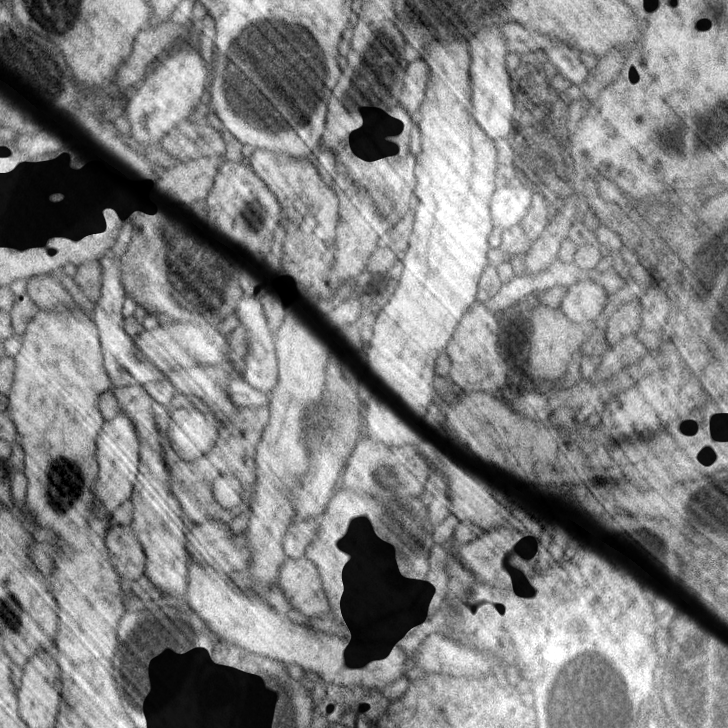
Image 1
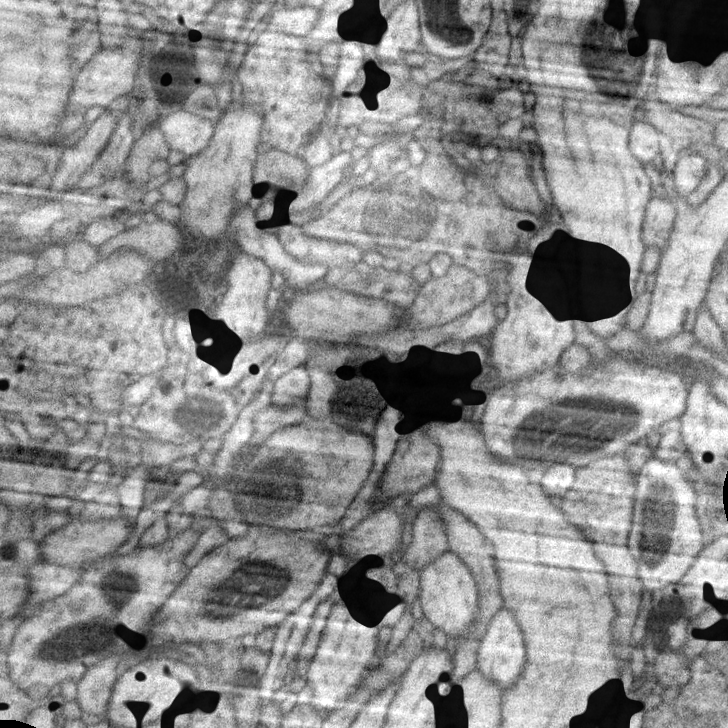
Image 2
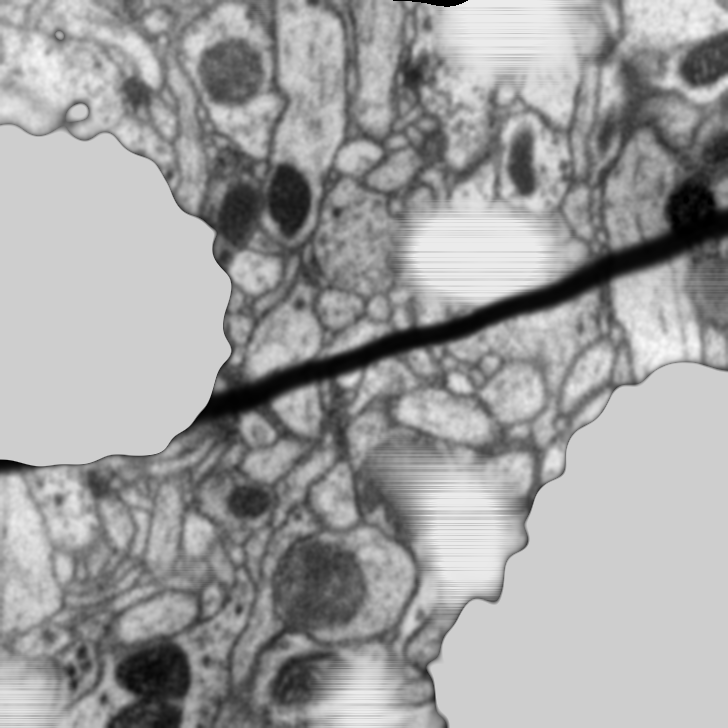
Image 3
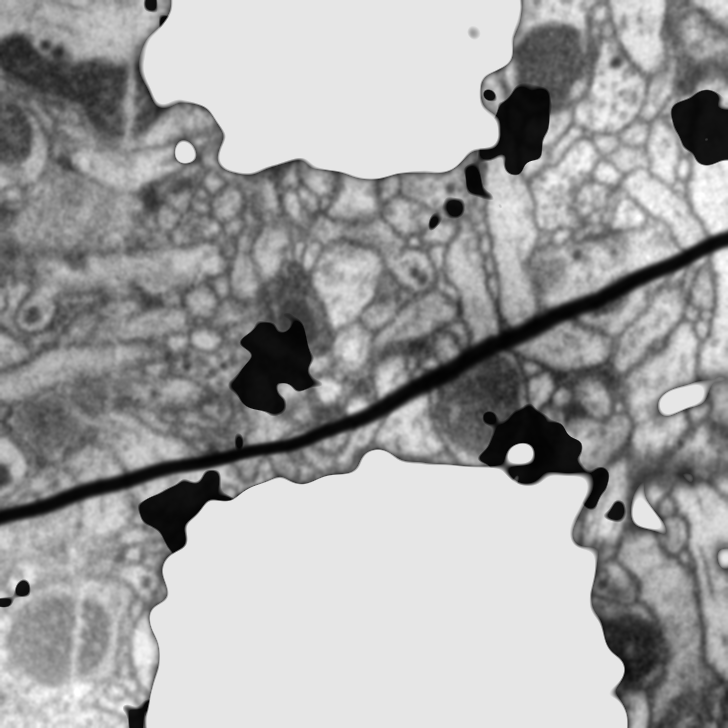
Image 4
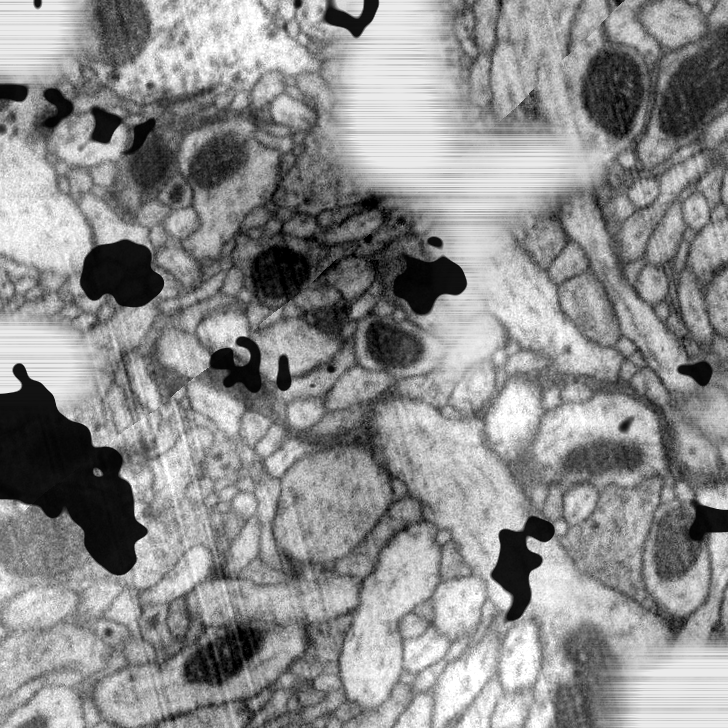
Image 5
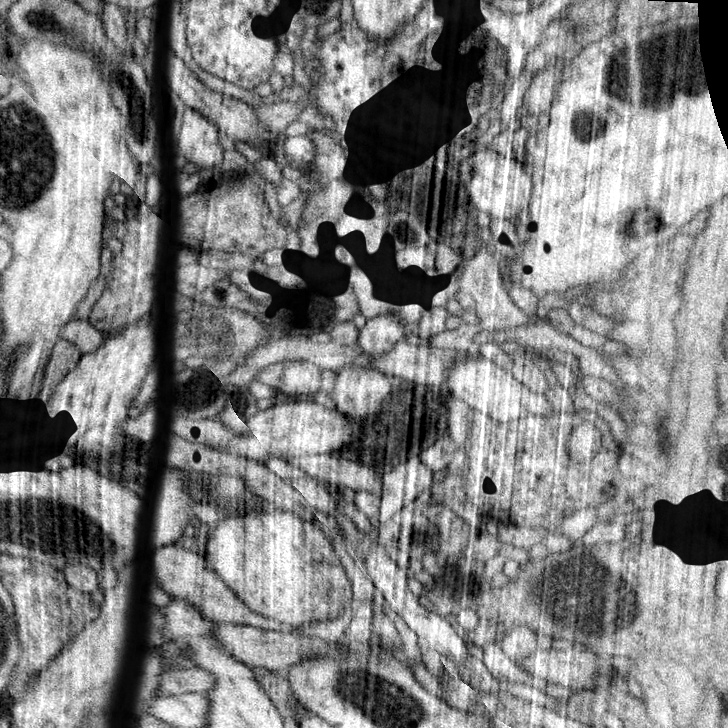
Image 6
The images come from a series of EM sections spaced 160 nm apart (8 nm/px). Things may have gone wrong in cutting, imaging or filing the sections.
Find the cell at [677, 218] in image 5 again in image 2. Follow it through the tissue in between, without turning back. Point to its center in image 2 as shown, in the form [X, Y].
[661, 219]

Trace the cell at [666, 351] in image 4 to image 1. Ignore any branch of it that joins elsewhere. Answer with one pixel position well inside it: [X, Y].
[155, 520]

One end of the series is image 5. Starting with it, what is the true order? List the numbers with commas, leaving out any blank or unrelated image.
5, 6, 2, 3, 4, 1

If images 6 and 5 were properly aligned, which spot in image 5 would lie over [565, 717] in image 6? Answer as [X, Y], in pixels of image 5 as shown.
[69, 650]

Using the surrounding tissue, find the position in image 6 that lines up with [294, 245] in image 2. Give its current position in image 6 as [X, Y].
[315, 368]

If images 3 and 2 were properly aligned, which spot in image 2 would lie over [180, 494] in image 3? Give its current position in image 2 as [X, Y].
[132, 411]

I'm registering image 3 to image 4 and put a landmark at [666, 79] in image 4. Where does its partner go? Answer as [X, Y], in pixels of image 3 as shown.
[590, 166]

